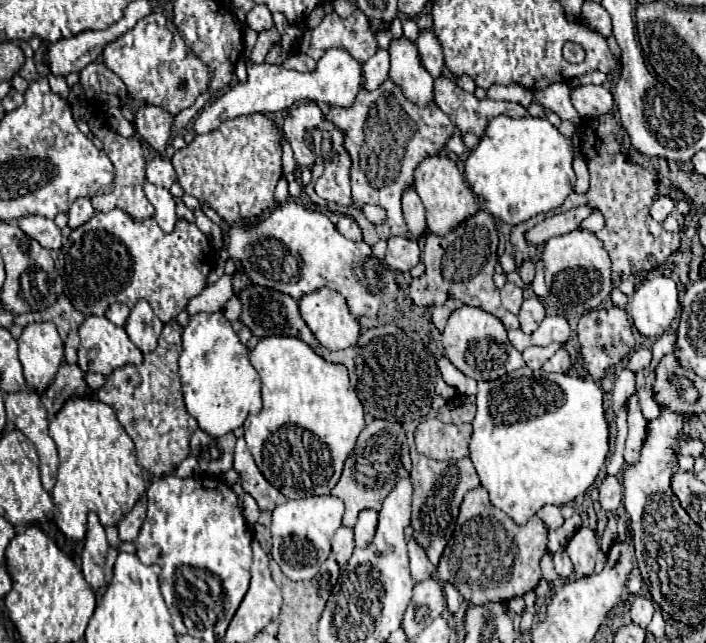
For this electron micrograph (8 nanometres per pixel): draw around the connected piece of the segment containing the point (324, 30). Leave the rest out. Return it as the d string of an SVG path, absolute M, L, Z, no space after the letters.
M356 11L356 15L350 15L348 19L336 13L326 15L318 27L304 31L298 51L304 51L318 61L328 47L344 47L358 61L368 61L378 49L376 39L370 33L368 17L362 11Z

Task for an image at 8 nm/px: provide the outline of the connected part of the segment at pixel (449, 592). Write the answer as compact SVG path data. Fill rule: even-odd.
M444 583L444 595L446 595L446 601L448 601L450 613L456 613L458 607L460 607L460 593L458 593L458 589L452 583Z

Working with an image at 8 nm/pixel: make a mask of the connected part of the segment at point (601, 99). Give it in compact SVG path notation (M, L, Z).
M582 85L572 89L572 105L582 119L592 119L604 113L610 113L614 107L612 93L604 87Z

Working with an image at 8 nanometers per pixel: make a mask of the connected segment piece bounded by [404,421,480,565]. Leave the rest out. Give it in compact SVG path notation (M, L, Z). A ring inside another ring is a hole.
M420 421L406 423L406 435L410 443L410 455L412 455L412 487L414 487L414 499L412 499L412 527L414 527L414 539L426 549L428 559L438 565L442 551L446 543L450 541L458 517L458 509L462 503L462 497L480 485L480 479L476 475L476 469L470 459L458 459L458 461L432 461L424 455L420 455L414 447L414 429Z

